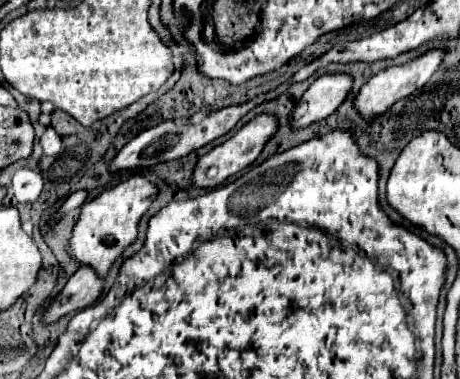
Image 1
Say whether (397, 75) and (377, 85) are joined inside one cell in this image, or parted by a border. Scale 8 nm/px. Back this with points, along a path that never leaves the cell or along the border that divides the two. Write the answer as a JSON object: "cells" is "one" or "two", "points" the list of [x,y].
{"cells":"one","points":[[387,76]]}

